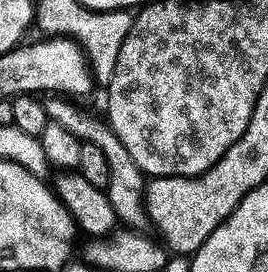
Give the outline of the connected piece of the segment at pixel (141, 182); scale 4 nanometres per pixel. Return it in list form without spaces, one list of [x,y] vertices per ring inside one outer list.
[[[58,98],[47,99],[44,102],[44,106],[47,116],[53,125],[67,128],[68,132],[72,133],[83,143],[101,148],[109,164],[110,182],[107,194],[110,203],[118,207],[118,216],[123,223],[131,222],[129,224],[131,227],[141,227],[141,222],[145,223],[148,218],[145,205],[143,205],[148,182],[135,160],[129,155],[124,144],[120,143],[119,138],[115,136],[114,131],[105,121],[97,122],[96,119],[90,116],[82,115],[80,109],[64,100]]]

